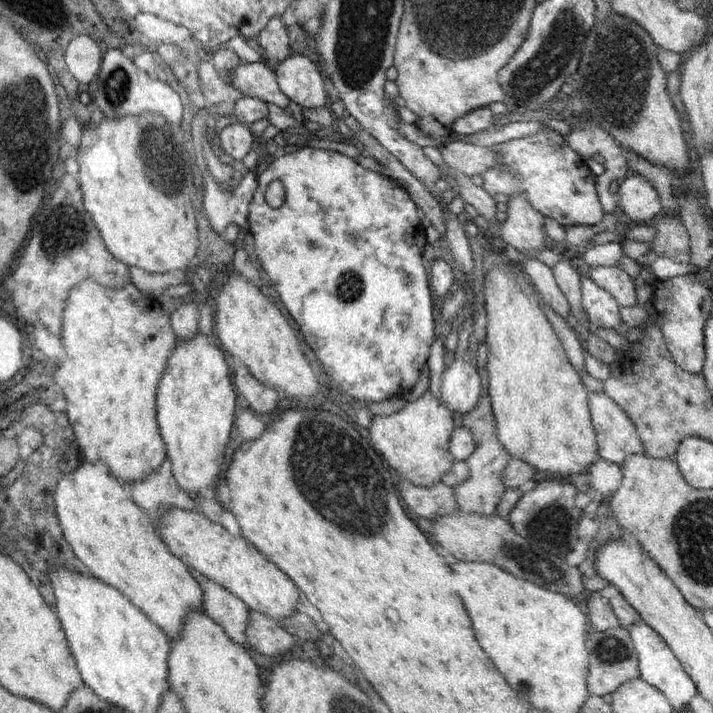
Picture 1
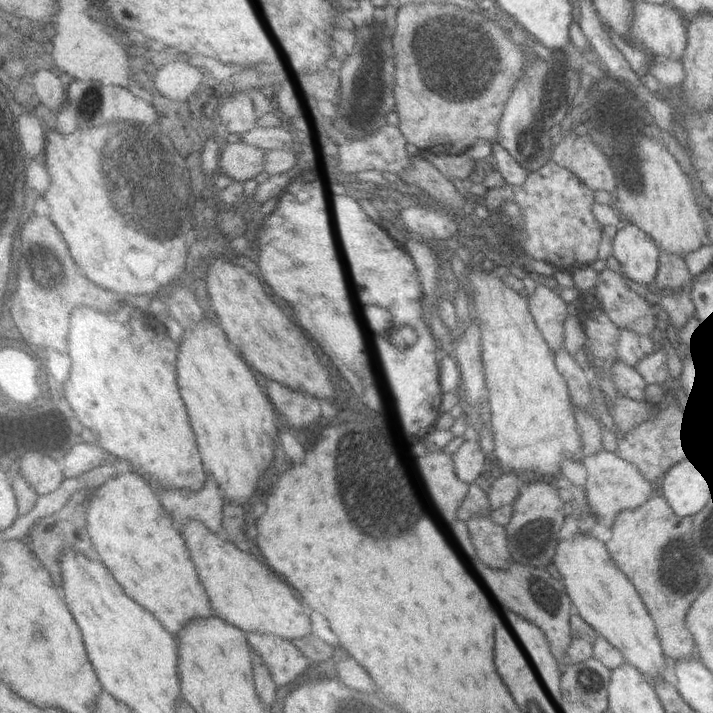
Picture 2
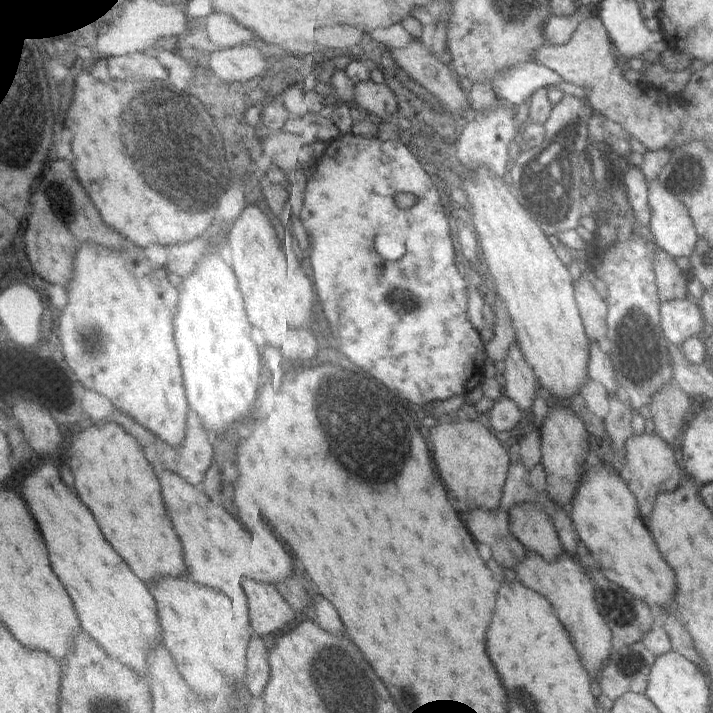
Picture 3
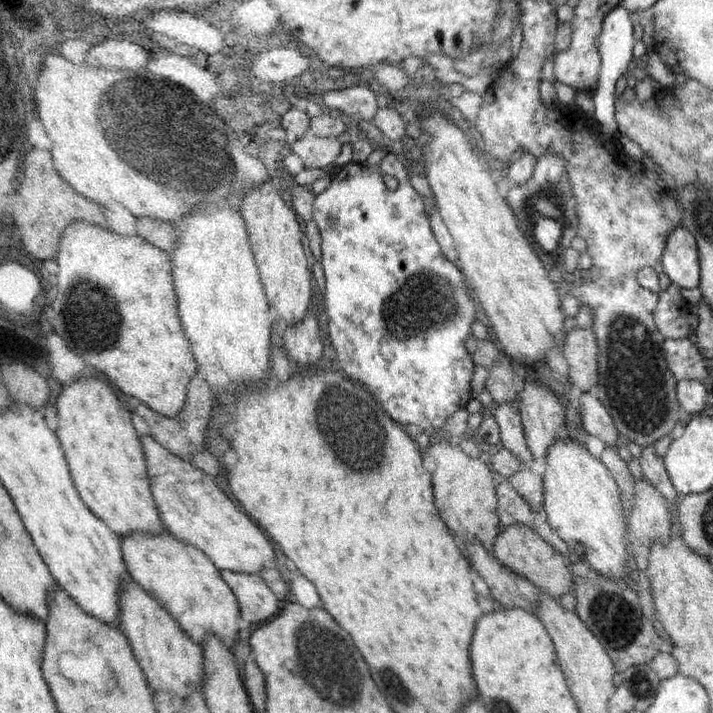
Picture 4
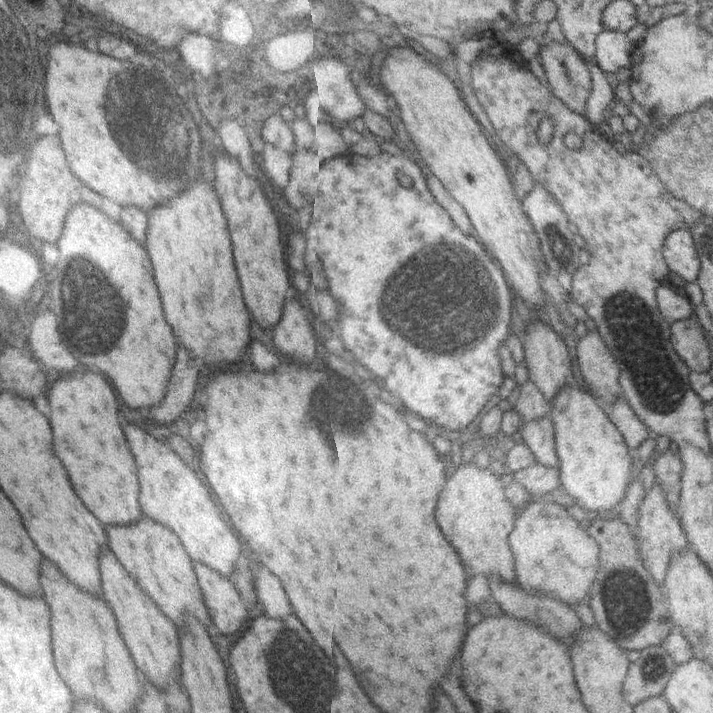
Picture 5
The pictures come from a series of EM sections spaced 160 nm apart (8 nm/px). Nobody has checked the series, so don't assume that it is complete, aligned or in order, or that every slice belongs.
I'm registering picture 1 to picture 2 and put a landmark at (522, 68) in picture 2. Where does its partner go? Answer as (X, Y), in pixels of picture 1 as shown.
(530, 25)

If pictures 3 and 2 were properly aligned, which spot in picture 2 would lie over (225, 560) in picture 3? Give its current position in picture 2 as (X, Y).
(233, 583)

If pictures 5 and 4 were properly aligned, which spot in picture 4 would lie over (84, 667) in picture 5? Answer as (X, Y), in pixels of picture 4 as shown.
(71, 661)

